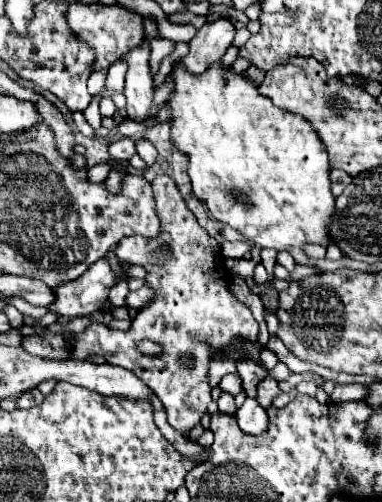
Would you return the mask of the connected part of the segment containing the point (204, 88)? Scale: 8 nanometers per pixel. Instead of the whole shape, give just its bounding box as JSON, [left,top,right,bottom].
[170,63,336,251]

